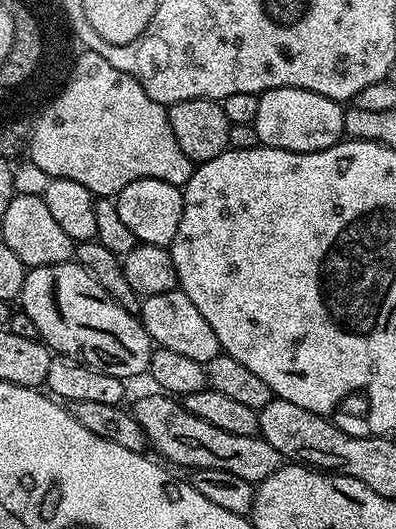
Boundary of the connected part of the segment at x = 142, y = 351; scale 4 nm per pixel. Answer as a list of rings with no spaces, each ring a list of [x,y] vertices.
[[[76,262],[29,268],[25,274],[19,308],[35,322],[41,340],[54,353],[75,356],[83,363],[132,381],[132,376],[145,376],[155,347],[147,330],[134,313],[123,310]]]

